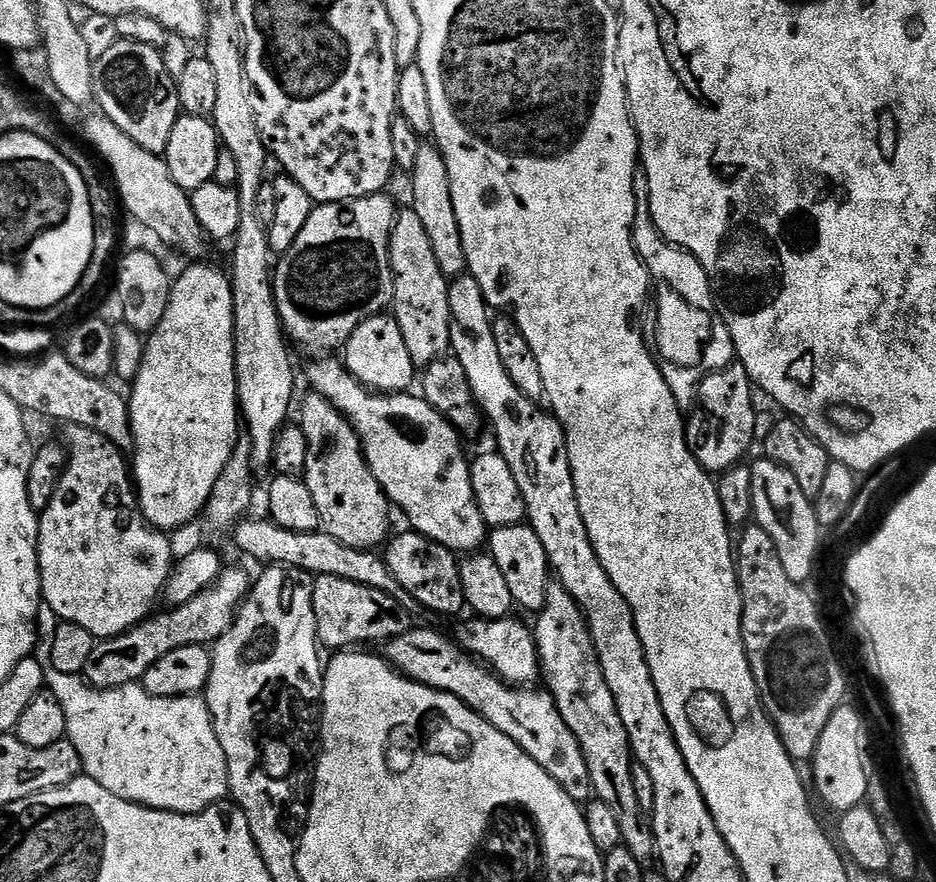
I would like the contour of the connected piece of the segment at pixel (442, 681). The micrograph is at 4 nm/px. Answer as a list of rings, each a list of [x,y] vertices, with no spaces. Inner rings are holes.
[[[413,627],[398,638],[383,645],[383,655],[397,672],[417,680],[428,688],[437,688],[439,692],[450,694],[461,700],[470,711],[477,712],[490,726],[494,726],[506,738],[510,738],[522,751],[570,798],[577,802],[593,799],[590,766],[586,766],[586,754],[574,736],[574,730],[566,724],[551,692],[536,686],[513,686],[495,672],[489,670],[477,657],[464,649],[455,639],[447,640],[440,632],[432,628]]]

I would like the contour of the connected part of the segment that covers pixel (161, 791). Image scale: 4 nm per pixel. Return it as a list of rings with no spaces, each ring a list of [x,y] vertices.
[[[45,614],[40,620],[40,652],[38,651],[38,659],[42,670],[44,671],[44,683],[47,691],[54,694],[54,698],[58,698],[58,702],[62,702],[62,710],[66,714],[66,726],[68,727],[67,740],[74,746],[74,750],[78,750],[80,755],[80,766],[83,775],[89,776],[94,782],[98,782],[106,790],[110,790],[110,794],[114,794],[118,798],[128,800],[131,804],[143,804],[146,808],[157,808],[160,812],[187,812],[195,814],[197,812],[205,812],[211,804],[219,804],[229,795],[228,790],[228,767],[226,766],[226,754],[222,754],[222,742],[218,742],[218,734],[214,730],[214,722],[212,715],[208,709],[208,704],[199,695],[194,696],[175,696],[174,698],[158,698],[152,696],[144,689],[143,683],[127,684],[126,686],[118,686],[117,688],[93,688],[83,675],[75,676],[74,674],[62,674],[62,670],[54,670],[54,658],[50,658],[50,650],[54,642],[54,630],[58,623],[57,617],[51,614]]]

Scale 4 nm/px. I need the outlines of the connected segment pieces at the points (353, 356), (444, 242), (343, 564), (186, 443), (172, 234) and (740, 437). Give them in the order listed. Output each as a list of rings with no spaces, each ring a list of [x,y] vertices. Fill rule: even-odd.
[[[390,314],[375,316],[358,326],[358,330],[345,344],[342,358],[345,368],[357,381],[384,394],[409,391],[415,376],[416,379],[418,376],[418,369],[407,349],[401,327]]]
[[[421,143],[418,162],[411,170],[410,179],[412,179],[411,211],[416,212],[422,221],[422,226],[426,226],[430,246],[434,246],[434,258],[438,258],[438,266],[442,266],[442,274],[449,278],[465,275],[468,263],[462,242],[462,230],[458,226],[458,214],[454,214],[454,198],[450,194],[450,170],[446,170],[444,156],[435,143]]]
[[[248,518],[237,525],[234,533],[234,541],[248,556],[256,560],[265,560],[268,566],[283,566],[285,568],[297,568],[315,578],[317,576],[333,576],[334,578],[346,578],[350,582],[358,582],[358,586],[370,586],[374,590],[382,590],[390,594],[410,614],[421,611],[417,602],[390,574],[390,566],[387,559],[379,551],[365,550],[346,546],[346,542],[338,542],[330,533],[317,530],[314,532],[295,532],[278,526],[270,518],[264,520],[252,520]],[[380,555],[380,556],[379,556]]]
[[[196,262],[193,268],[188,268],[180,277],[175,277],[172,280],[172,293],[168,299],[168,305],[166,306],[166,314],[162,318],[162,322],[158,325],[146,340],[144,346],[144,361],[135,380],[131,381],[130,388],[132,388],[132,396],[128,400],[128,413],[132,419],[132,441],[134,443],[134,449],[136,448],[136,464],[134,460],[134,488],[138,493],[138,503],[140,505],[140,510],[143,519],[147,523],[151,524],[153,528],[157,530],[169,530],[168,528],[180,528],[183,524],[188,524],[192,519],[199,517],[203,513],[204,508],[207,506],[207,500],[210,498],[211,491],[214,490],[214,484],[218,482],[219,475],[222,474],[223,470],[226,468],[227,463],[230,462],[232,451],[234,451],[236,446],[237,437],[240,436],[242,432],[242,413],[238,407],[238,401],[236,399],[236,339],[234,338],[234,298],[232,297],[232,281],[227,275],[224,276],[216,268],[211,268],[210,265],[204,264],[208,262]]]
[[[95,114],[84,124],[84,132],[88,140],[100,151],[99,159],[112,167],[112,176],[116,179],[115,191],[119,199],[128,207],[128,212],[144,228],[149,228],[158,239],[192,258],[204,258],[208,252],[209,237],[204,234],[204,227],[194,214],[194,206],[189,193],[174,182],[163,155],[142,150],[138,142],[134,142],[114,122],[110,122],[102,114]]]
[[[734,362],[721,372],[710,372],[698,385],[700,408],[696,408],[686,420],[688,448],[694,458],[710,474],[723,474],[737,467],[752,444],[757,443],[755,420],[758,407],[752,401],[754,385],[742,365]]]

